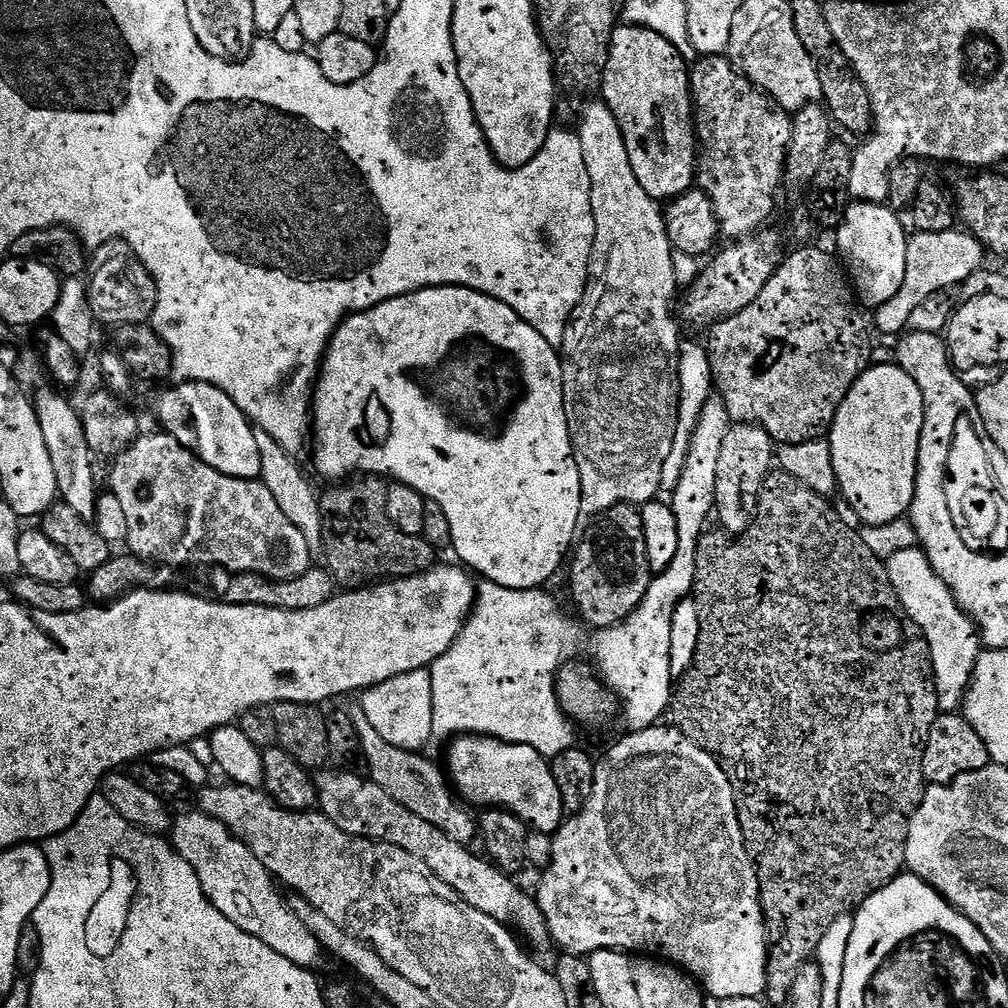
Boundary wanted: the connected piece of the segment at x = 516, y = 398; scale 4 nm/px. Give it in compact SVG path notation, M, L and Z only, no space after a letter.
M423 288L347 316L328 344L314 385L314 448L315 444L316 468L326 479L332 480L328 482L344 482L357 474L371 474L391 478L418 490L425 500L438 502L438 506L446 510L446 518L450 518L452 548L460 555L459 563L473 573L481 572L479 575L483 579L498 586L514 590L543 589L544 583L563 564L565 567L573 551L582 524L580 479L566 426L561 353L550 346L530 322L510 310L510 306L486 294L469 288Z

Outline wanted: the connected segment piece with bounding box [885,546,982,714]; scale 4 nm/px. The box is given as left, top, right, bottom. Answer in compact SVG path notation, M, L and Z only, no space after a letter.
M917 546L899 551L886 561L885 568L890 576L890 582L896 588L900 605L920 627L930 646L941 713L959 713L964 696L968 692L968 683L972 680L972 671L976 669L976 660L982 651L982 641L976 625L972 623L971 616L958 606L950 586L946 586L942 578L938 578L923 548Z

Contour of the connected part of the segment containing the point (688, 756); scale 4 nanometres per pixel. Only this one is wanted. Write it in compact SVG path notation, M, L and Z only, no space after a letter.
M674 726L660 727L629 731L629 736L622 737L604 757L599 757L594 790L586 806L580 812L569 815L552 836L552 861L543 869L541 876L544 877L540 880L540 889L534 892L534 899L546 918L555 947L564 948L560 950L565 953L587 958L604 948L646 950L649 957L659 958L687 972L711 999L713 996L713 1001L763 997L768 990L768 927L760 905L756 863L748 853L738 818L736 792L716 757L690 742Z

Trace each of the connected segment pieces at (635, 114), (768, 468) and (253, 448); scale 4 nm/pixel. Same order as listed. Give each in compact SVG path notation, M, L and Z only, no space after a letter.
M620 26L612 35L608 61L604 71L602 99L614 114L634 166L634 178L657 202L671 202L693 187L696 178L698 141L692 106L692 82L689 61L683 60L680 51L662 34L639 26Z
M733 424L722 442L722 458L718 458L714 509L715 519L720 519L719 527L729 536L739 538L752 525L756 518L756 507L760 504L760 491L773 468L774 441L770 434L756 424Z
M180 382L169 392L164 392L156 400L156 416L160 419L159 427L174 437L186 450L196 453L213 472L221 472L230 478L259 480L262 474L262 454L258 450L258 442L254 439L254 425L247 416L234 406L234 402L222 390L209 384Z

